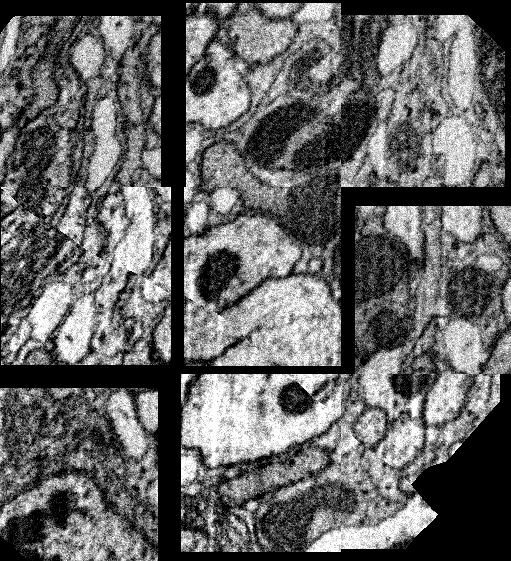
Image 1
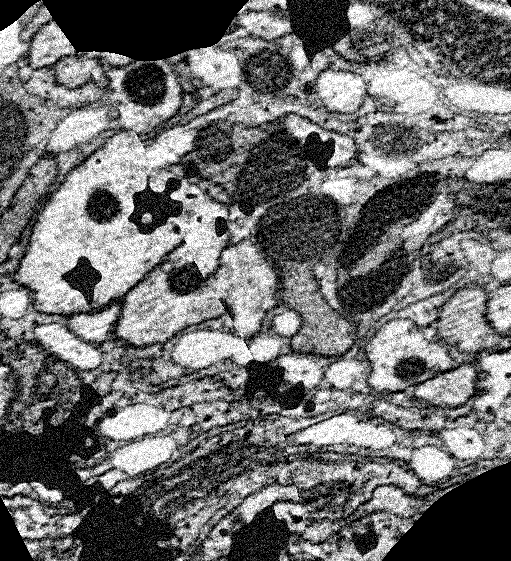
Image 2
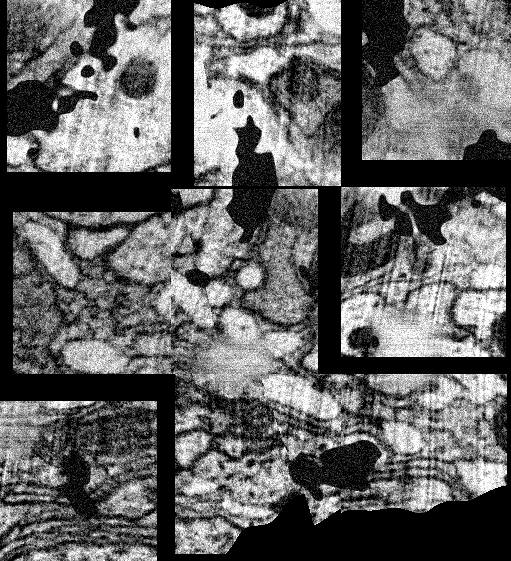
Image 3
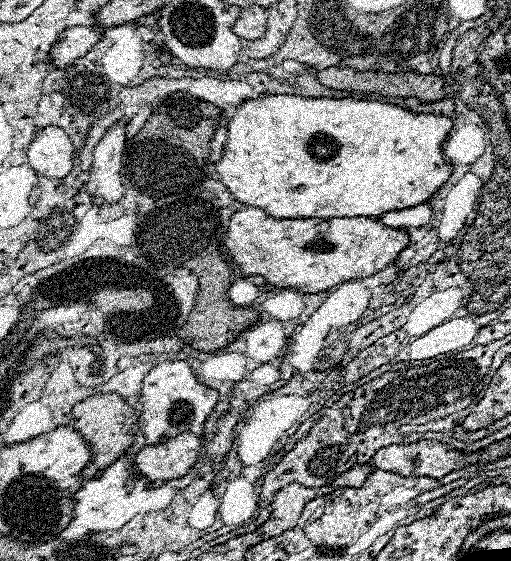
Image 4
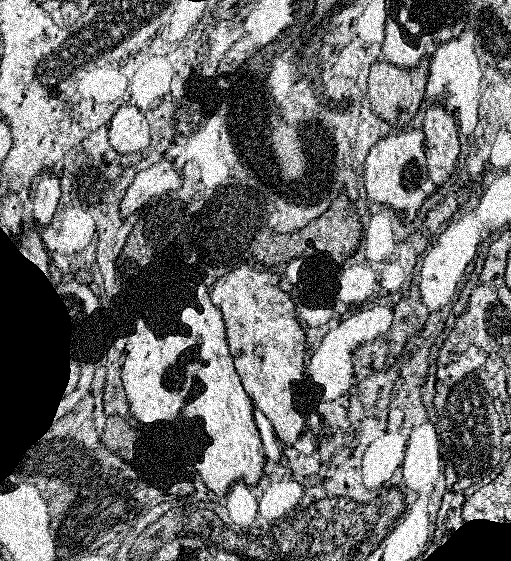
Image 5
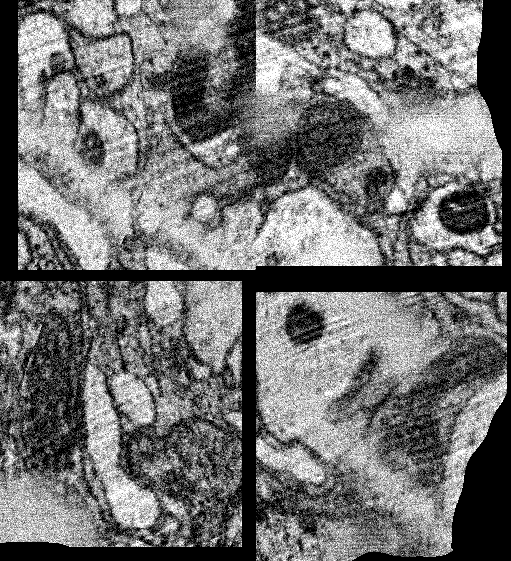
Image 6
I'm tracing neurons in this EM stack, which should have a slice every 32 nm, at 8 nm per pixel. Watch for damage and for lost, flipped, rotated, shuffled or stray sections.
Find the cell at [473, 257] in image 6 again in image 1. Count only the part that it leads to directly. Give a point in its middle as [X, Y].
[372, 423]

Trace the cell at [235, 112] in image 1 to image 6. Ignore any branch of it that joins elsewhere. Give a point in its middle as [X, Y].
[110, 145]

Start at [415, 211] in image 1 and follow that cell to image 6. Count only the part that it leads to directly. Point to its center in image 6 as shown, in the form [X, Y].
[349, 87]

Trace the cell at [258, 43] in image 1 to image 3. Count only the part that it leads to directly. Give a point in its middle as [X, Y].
[427, 307]

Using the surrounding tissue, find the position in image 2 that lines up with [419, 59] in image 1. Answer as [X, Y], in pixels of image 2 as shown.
[487, 144]

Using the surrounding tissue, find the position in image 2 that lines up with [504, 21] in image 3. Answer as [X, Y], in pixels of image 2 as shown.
[398, 35]

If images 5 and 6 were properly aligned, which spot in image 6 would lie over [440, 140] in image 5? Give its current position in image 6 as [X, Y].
[60, 111]

